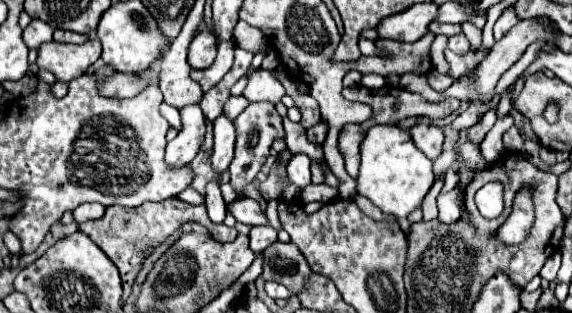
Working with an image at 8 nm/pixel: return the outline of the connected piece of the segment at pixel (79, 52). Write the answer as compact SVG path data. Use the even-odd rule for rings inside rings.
M90 38L88 42L76 44L42 44L38 50L38 68L50 70L60 82L70 82L82 76L102 54L102 44L98 38Z

